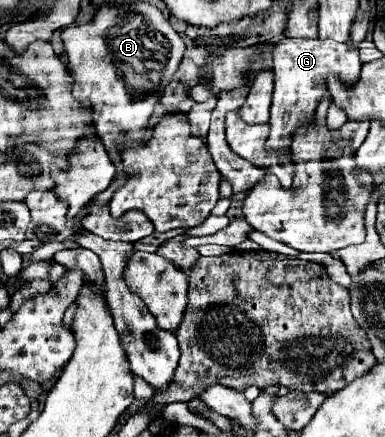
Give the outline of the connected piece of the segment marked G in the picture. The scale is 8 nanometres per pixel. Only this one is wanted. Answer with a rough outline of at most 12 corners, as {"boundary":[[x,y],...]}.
{"boundary":[[277,41],[267,151],[287,155],[335,73],[355,85],[359,49]]}

